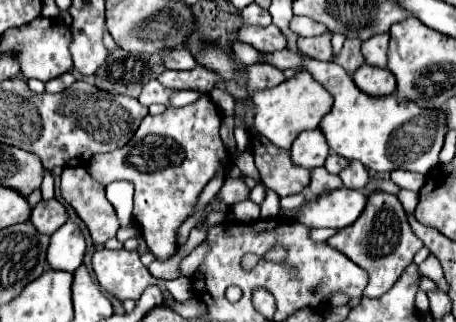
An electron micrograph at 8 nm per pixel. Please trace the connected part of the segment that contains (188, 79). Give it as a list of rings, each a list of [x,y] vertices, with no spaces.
[[[195,66],[193,70],[183,72],[165,70],[163,74],[159,74],[157,80],[169,90],[197,90],[209,94],[219,84],[221,78],[203,66]]]

